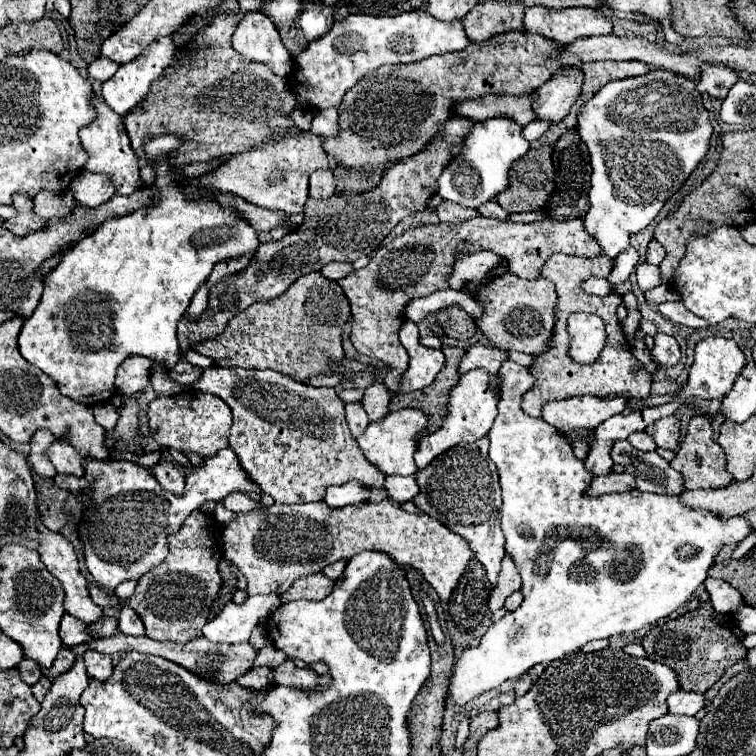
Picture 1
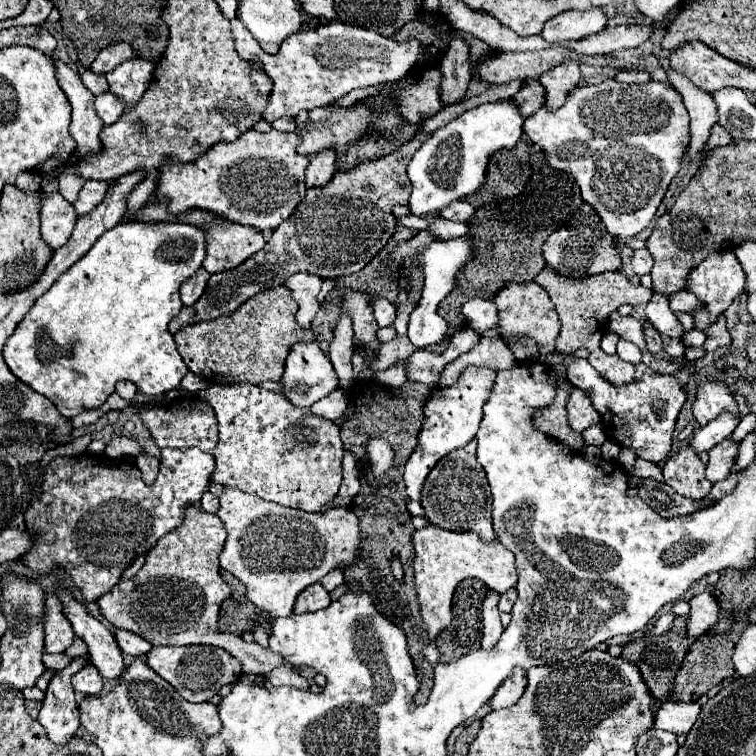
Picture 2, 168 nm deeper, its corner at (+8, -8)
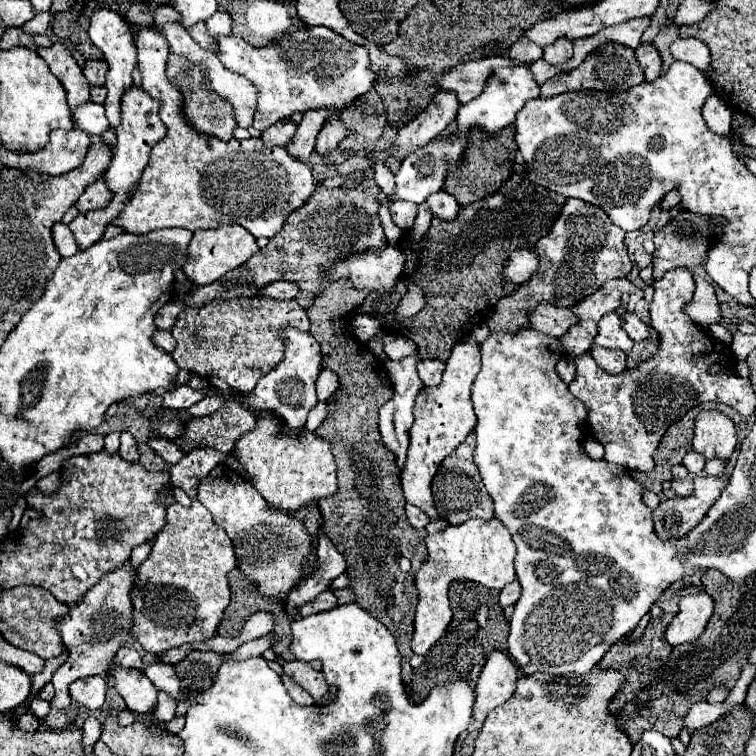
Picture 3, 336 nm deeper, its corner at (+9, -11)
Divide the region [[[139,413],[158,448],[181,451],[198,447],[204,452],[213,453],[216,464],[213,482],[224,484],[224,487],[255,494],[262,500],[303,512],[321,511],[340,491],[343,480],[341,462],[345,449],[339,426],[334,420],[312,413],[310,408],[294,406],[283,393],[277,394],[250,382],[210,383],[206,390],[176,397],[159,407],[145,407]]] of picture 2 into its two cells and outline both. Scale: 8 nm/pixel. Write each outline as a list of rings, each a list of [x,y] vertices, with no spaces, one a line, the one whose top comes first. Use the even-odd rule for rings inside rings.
[[[250,382],[210,383],[206,390],[198,390],[193,395],[214,409],[217,420],[219,440],[213,451],[216,464],[213,482],[303,512],[321,511],[337,496],[343,480],[341,462],[345,449],[336,421],[317,416],[310,408],[294,406],[283,393],[277,394]]]
[[[193,394],[176,397],[159,407],[145,407],[139,410],[140,418],[158,448],[170,448],[178,451],[198,447],[204,452],[213,453],[219,440],[217,420],[214,409],[204,400]]]

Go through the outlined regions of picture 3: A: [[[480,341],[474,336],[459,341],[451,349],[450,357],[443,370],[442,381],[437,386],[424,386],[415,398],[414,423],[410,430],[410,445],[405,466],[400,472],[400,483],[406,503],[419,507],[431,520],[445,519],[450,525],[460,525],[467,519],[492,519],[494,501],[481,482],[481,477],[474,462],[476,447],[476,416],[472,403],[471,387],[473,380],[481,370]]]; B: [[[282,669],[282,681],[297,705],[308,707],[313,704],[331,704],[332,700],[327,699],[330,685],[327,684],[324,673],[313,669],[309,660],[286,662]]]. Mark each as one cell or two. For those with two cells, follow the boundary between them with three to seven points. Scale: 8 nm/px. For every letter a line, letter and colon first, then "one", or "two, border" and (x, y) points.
A: two, border (473, 432), (440, 463), (432, 478), (433, 504), (439, 517)
B: two, border (284, 674), (305, 690), (314, 703)

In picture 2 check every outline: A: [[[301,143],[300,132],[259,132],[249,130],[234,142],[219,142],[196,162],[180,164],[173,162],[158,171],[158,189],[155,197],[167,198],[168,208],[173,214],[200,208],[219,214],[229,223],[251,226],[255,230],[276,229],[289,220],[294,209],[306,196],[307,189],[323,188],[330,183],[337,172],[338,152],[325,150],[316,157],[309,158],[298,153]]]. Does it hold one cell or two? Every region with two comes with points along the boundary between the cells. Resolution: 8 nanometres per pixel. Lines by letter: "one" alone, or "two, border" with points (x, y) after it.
A: two, border (310, 158), (304, 171), (306, 189)

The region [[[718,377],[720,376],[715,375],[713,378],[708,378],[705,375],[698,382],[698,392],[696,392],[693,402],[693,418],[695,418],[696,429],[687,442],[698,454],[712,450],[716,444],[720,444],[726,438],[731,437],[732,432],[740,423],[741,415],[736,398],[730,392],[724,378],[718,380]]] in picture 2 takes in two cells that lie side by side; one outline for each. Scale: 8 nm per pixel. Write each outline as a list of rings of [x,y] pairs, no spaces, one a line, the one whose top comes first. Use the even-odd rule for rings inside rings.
[[[718,375],[708,378],[702,376],[698,382],[698,392],[693,402],[693,418],[696,426],[707,424],[718,417],[722,411],[731,411],[734,416],[740,417],[736,398],[726,385],[724,378],[718,380]]]
[[[722,411],[714,420],[707,424],[696,426],[693,435],[689,438],[687,444],[692,446],[696,453],[708,452],[716,444],[720,444],[726,438],[731,437],[732,432],[736,430],[741,417],[734,416],[731,411]]]

